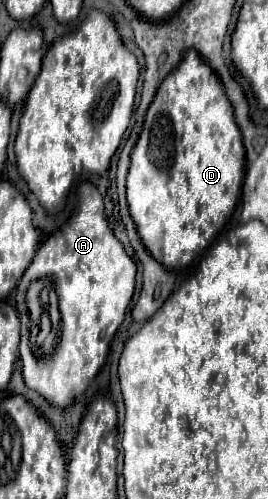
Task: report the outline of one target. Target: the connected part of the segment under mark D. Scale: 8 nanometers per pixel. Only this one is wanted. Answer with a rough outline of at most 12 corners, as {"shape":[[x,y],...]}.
{"shape":[[195,53],[163,81],[127,203],[167,269],[199,259],[241,197],[245,149]]}

